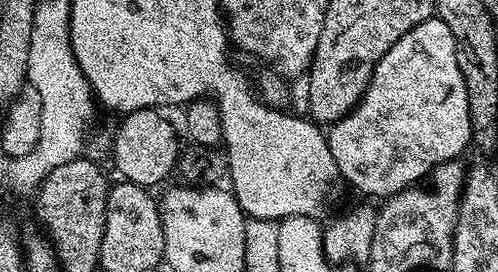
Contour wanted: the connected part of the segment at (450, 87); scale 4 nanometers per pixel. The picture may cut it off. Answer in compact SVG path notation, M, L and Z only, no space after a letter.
M435 16L426 19L425 22L418 24L414 28L410 28L410 32L406 32L406 36L402 36L402 40L398 40L398 44L394 44L394 48L390 48L390 52L386 52L382 56L382 60L374 68L372 79L356 109L350 111L340 121L331 123L326 137L330 148L330 156L334 156L334 164L338 164L338 172L341 179L347 185L349 182L354 189L361 190L364 194L373 194L379 200L385 200L408 187L413 187L421 181L419 178L423 174L424 177L429 175L434 167L441 163L459 159L461 157L460 153L466 148L469 149L472 140L472 125L470 124L470 112L468 111L468 101L466 100L466 84L462 80L462 68L458 68L458 52L456 51L454 36L450 32L450 28L446 28L446 24L442 24L442 20Z

